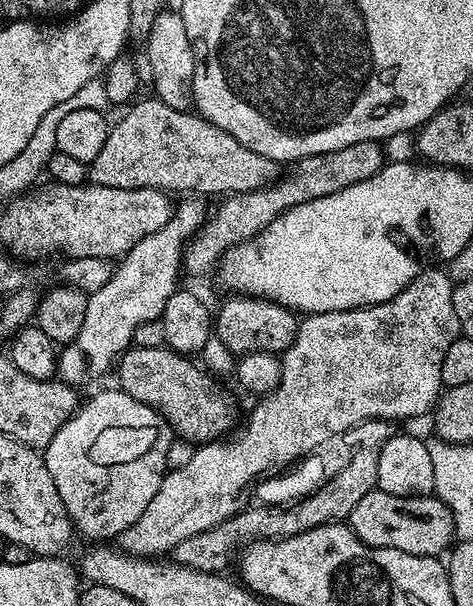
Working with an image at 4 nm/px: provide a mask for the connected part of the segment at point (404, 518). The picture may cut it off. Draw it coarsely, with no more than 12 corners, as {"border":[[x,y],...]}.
{"border":[[370,491],[349,526],[366,547],[439,557],[450,510],[431,495]]}

